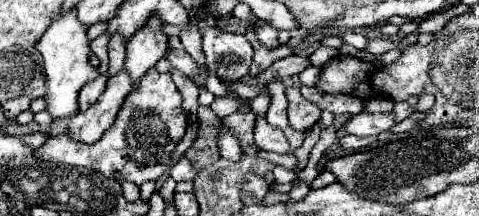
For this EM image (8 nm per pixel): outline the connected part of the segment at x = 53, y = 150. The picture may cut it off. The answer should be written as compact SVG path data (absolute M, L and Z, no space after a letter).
M151 69L145 79L137 83L135 91L127 95L115 123L103 133L103 137L95 145L77 143L61 133L57 137L49 137L39 149L35 149L35 157L39 161L87 167L109 179L121 175L123 181L141 185L145 181L157 181L167 173L171 165L171 153L183 139L185 127L187 117L181 109L181 93L177 85L173 83L169 73L161 75L157 73L157 69Z

